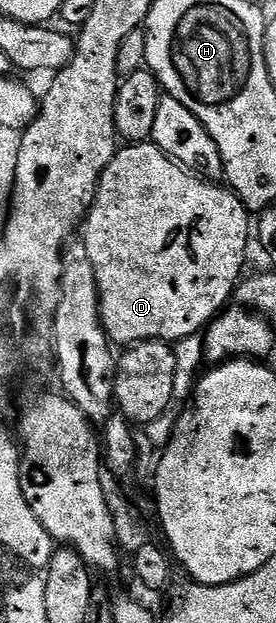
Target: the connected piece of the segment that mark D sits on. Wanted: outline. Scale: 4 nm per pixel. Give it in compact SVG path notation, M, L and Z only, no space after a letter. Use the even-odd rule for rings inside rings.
M149 141L124 145L117 150L116 156L106 165L96 187L96 195L92 198L92 206L88 208L86 222L82 227L82 242L86 245L86 253L90 253L90 265L94 265L94 277L98 281L100 294L100 326L108 334L113 344L131 345L147 339L161 339L164 343L176 344L179 339L203 332L208 324L229 306L234 292L245 274L244 258L248 255L248 219L250 212L242 205L242 201L227 186L216 181L209 181L175 163L162 149Z

